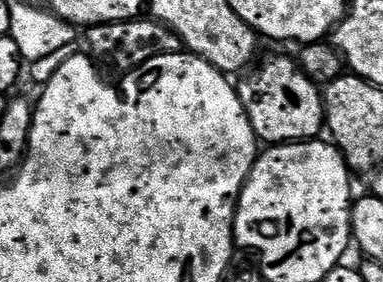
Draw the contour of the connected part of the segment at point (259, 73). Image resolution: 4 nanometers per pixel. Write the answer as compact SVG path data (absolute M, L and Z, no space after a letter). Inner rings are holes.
M294 56L267 57L261 61L242 78L244 81L238 82L237 85L239 98L249 115L249 123L256 137L268 146L318 138L325 129L320 86L314 85L309 75L301 71Z

